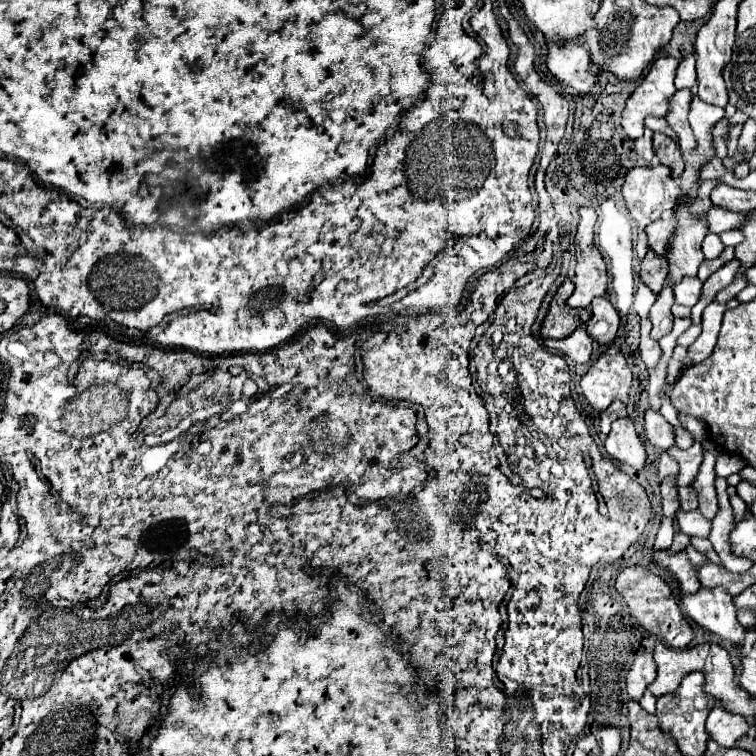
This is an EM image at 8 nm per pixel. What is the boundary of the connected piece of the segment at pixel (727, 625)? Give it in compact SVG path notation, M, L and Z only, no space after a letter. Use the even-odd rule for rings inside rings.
M702 587L698 593L686 595L680 601L680 605L682 611L706 631L712 631L714 635L736 645L744 641L746 629L736 619L732 595L728 595L722 587L716 589Z

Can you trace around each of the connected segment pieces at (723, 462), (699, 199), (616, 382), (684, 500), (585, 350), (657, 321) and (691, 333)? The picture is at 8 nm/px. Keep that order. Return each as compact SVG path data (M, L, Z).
M720 455L716 459L716 477L728 477L732 473L738 473L744 467L742 459L738 455Z
M718 179L700 181L698 187L696 187L696 195L694 195L694 197L686 197L684 203L678 203L678 207L674 209L678 227L676 227L676 231L674 231L674 235L672 235L672 239L670 239L670 243L668 243L666 255L664 255L666 261L668 261L668 271L670 271L668 281L670 281L670 283L678 283L682 277L696 277L698 267L700 267L700 263L704 261L704 255L702 255L702 251L700 251L700 243L704 241L704 237L706 237L706 233L708 233L708 227L706 227L708 223L706 223L704 219L698 219L698 217L704 217L704 215L710 211L710 207L712 207L712 203L710 203L710 191L712 191L718 183L720 183Z
M602 353L582 377L580 387L594 411L604 411L614 399L628 403L632 371L622 353Z
M678 487L678 497L680 497L680 509L682 511L692 511L698 507L696 493L692 491L692 487Z
M578 327L570 337L566 339L546 339L544 341L546 349L558 353L558 355L564 355L568 359L572 359L574 363L588 363L590 361L590 355L592 355L592 339L588 337L586 333L586 327Z
M666 285L666 287L660 291L656 303L654 303L652 309L650 309L650 321L652 321L652 333L650 333L650 337L652 337L654 341L662 339L664 335L668 335L668 333L672 331L672 319L674 319L672 313L670 313L672 303L674 303L672 287Z
M691 326L678 338L677 344L688 348L698 338L701 329L691 328Z

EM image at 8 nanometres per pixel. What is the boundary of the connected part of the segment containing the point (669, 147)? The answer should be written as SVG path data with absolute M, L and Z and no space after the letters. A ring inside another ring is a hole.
M654 133L654 153L660 159L662 165L666 165L670 169L672 177L680 177L684 171L684 159L682 159L682 151L676 145L676 141L668 135L662 133Z

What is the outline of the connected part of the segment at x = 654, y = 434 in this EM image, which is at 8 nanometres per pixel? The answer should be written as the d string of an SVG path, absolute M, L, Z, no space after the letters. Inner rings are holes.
M646 411L644 415L644 433L646 433L646 441L652 443L654 447L666 451L674 445L674 435L672 435L672 425L654 411Z

